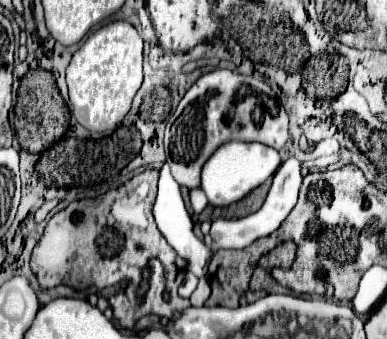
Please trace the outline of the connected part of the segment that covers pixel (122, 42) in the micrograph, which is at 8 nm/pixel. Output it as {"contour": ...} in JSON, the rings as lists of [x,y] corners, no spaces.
{"contour":[[[113,21],[97,29],[73,53],[67,67],[73,117],[91,132],[113,133],[131,109],[131,101],[143,83],[143,39],[127,21]]]}

